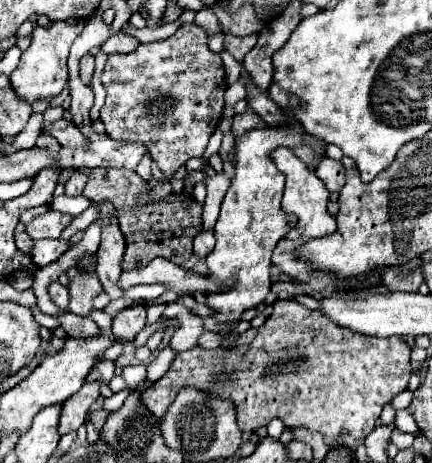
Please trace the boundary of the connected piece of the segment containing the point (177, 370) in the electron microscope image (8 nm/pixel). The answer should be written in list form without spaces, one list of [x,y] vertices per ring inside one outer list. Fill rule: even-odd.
[[[278,299],[272,315],[258,329],[258,335],[252,343],[216,351],[196,345],[184,353],[178,353],[164,377],[142,391],[142,403],[160,419],[182,387],[208,389],[210,381],[214,379],[222,381],[222,385],[218,385],[218,393],[222,397],[232,397],[242,431],[252,433],[268,425],[268,421],[272,419],[280,419],[288,429],[304,427],[310,431],[318,431],[322,433],[324,441],[332,445],[340,437],[342,429],[346,429],[354,439],[364,439],[376,427],[382,407],[408,387],[410,347],[402,341],[402,337],[394,335],[380,339],[360,335],[356,331],[340,327],[320,311],[310,311],[296,301]]]

